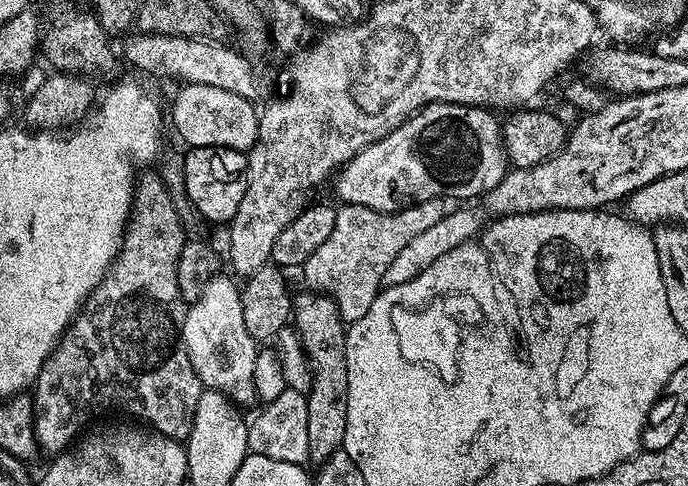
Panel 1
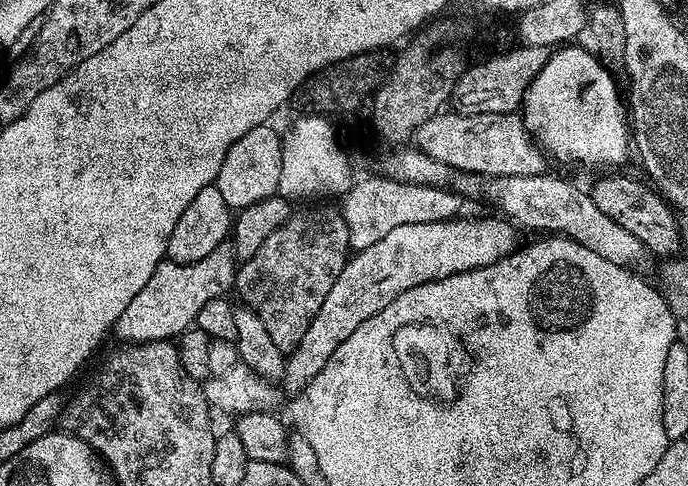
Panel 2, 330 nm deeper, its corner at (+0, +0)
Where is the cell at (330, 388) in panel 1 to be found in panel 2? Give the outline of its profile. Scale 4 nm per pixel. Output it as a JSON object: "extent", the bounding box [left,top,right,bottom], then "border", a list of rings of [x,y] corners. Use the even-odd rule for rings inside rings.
{"extent":[235,206,350,354],"border":[[[318,206],[305,207],[308,208],[305,212],[293,211],[291,218],[258,246],[258,254],[236,269],[235,295],[244,299],[243,307],[254,310],[262,318],[274,346],[285,354],[292,353],[302,342],[306,326],[322,310],[330,286],[342,274],[350,255],[343,211],[314,207]]]}

